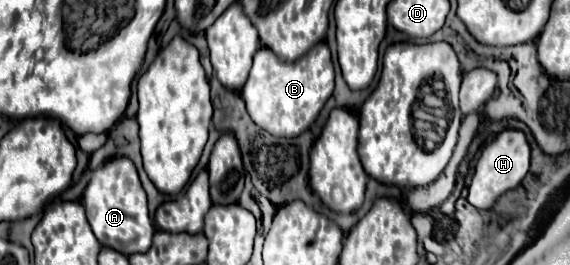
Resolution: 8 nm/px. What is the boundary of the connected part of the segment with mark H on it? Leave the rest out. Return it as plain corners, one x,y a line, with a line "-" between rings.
504,129
480,155
476,161
476,173
470,183
468,201
478,209
490,209
494,201
506,193
508,189
514,189
520,185
524,175
530,167
530,145
526,141
526,135
518,129

